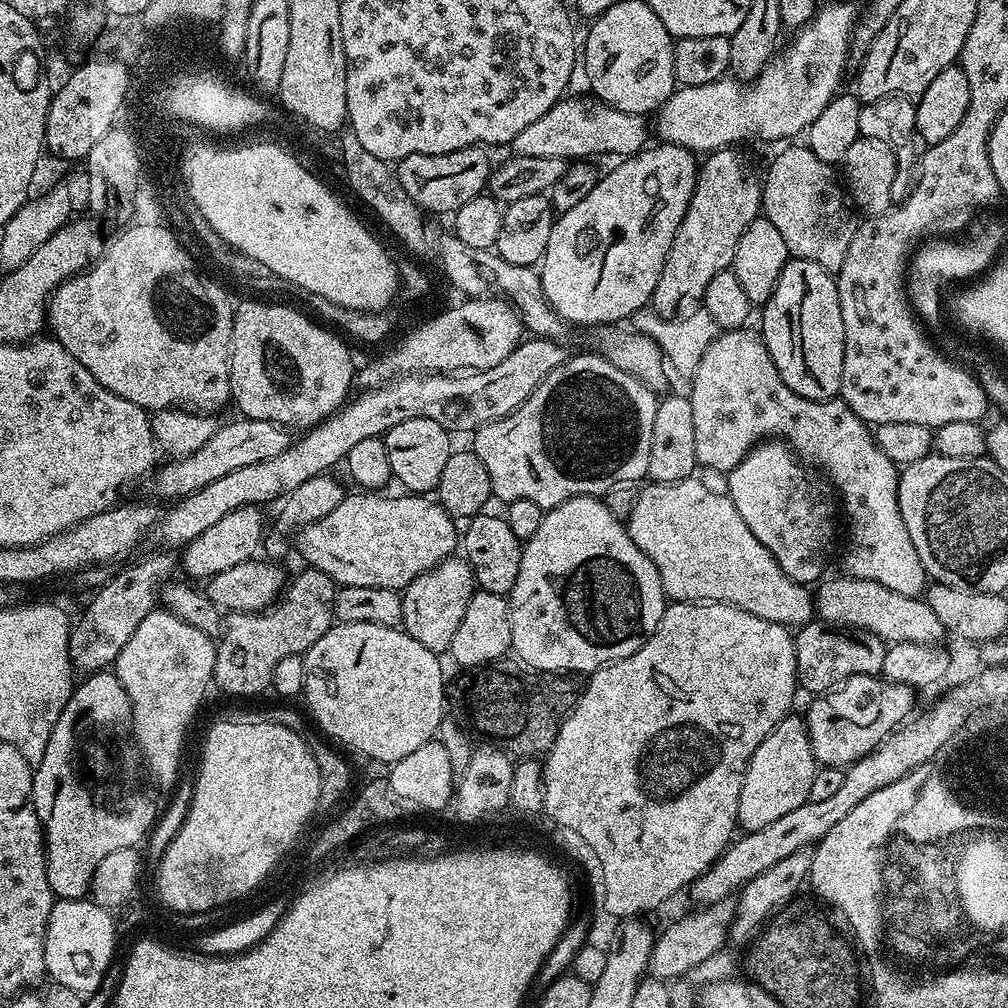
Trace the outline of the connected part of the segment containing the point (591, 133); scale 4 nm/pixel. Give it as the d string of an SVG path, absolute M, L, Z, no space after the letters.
M561 98L554 107L546 110L538 122L530 122L518 138L514 138L510 145L511 151L516 156L529 156L530 158L562 158L566 162L575 161L577 158L592 158L588 156L616 156L623 158L626 156L635 156L649 143L648 132L650 136L650 124L644 116L638 114L626 114L622 110L614 110L609 104L602 104L595 99L588 100L568 100Z

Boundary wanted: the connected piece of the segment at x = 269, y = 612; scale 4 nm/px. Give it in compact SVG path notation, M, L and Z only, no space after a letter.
M305 567L296 577L291 577L285 587L282 598L263 612L228 612L224 616L224 631L218 637L216 644L216 661L212 670L215 687L220 687L228 696L256 696L259 692L268 692L272 686L274 666L282 662L282 658L303 656L326 630L334 623L332 607L336 597L337 585L322 570Z

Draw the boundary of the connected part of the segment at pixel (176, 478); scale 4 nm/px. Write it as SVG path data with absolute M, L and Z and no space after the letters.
M239 419L232 420L229 424L221 423L206 442L206 446L194 450L194 454L164 462L168 464L161 463L150 476L153 494L161 496L162 499L168 500L167 502L189 496L202 490L202 486L210 486L210 482L218 482L218 478L234 470L242 470L242 466L254 466L254 462L266 462L266 458L275 458L289 448L289 429L265 420Z

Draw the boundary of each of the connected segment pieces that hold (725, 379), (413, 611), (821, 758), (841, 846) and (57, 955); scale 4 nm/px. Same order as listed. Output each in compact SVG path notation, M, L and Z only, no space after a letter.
M747 327L721 331L706 346L696 372L690 378L697 465L701 469L713 468L716 472L727 474L757 444L769 438L787 444L805 465L820 468L821 474L836 487L844 503L844 516L848 519L848 545L844 548L843 571L855 580L876 582L878 586L886 586L886 590L894 590L903 596L919 597L925 591L929 574L922 566L922 558L918 558L918 550L914 550L914 541L910 538L910 530L906 530L906 522L902 522L902 510L898 506L898 465L882 454L869 425L860 420L844 400L811 400L794 394L794 390L782 382L778 368L770 358L770 350L766 350L763 335L756 330L748 331Z
M456 554L449 556L441 564L418 574L414 582L403 588L403 631L408 632L414 642L422 642L426 650L437 654L447 653L458 631L458 622L462 622L462 614L466 614L466 606L470 606L470 598L477 590L476 579L468 561Z
M866 674L846 678L835 688L817 695L813 699L816 701L808 708L808 716L806 715L808 741L817 765L844 768L854 763L855 760L862 759L868 752L873 752L884 739L892 735L913 715L912 703L915 702L916 696L917 693L910 686L899 684L893 680L885 680L879 675L867 676Z
M903 776L898 782L890 782L890 786L882 786L882 790L874 790L870 798L858 802L842 822L838 822L815 845L812 852L812 868L808 871L810 888L817 892L832 908L837 908L844 915L846 923L852 927L856 935L855 943L861 944L865 950L874 946L877 929L880 926L877 898L879 889L879 871L874 862L874 846L882 842L887 835L890 822L896 820L899 808L899 791L910 790L912 776Z
M90 898L82 900L57 899L50 910L46 926L46 973L55 983L70 986L85 994L96 992L116 952L118 931L113 913L98 906Z

